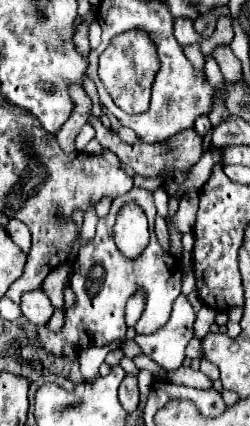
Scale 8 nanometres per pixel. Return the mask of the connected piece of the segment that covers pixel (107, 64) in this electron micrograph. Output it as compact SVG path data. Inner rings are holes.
M130 30L126 34L120 34L112 40L98 64L98 76L104 82L106 90L110 92L112 100L128 114L138 114L148 110L150 102L150 86L154 80L154 74L158 70L158 56L154 42L148 38L146 32Z

